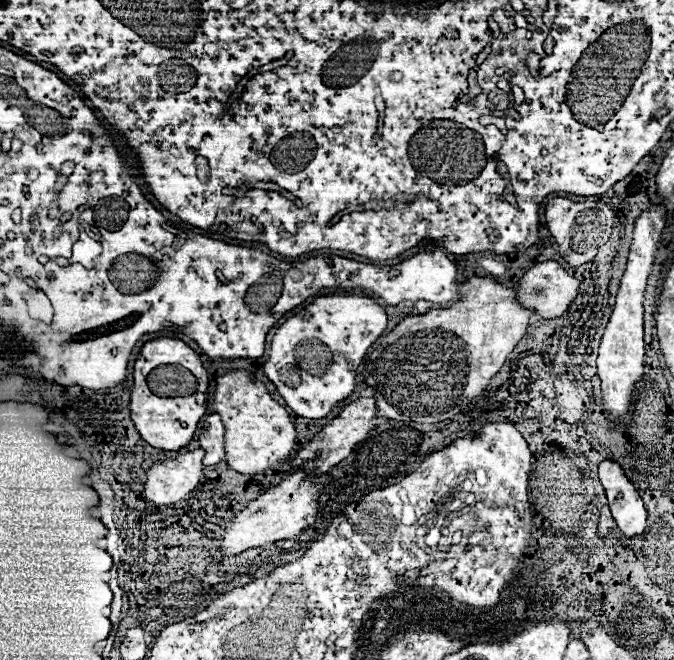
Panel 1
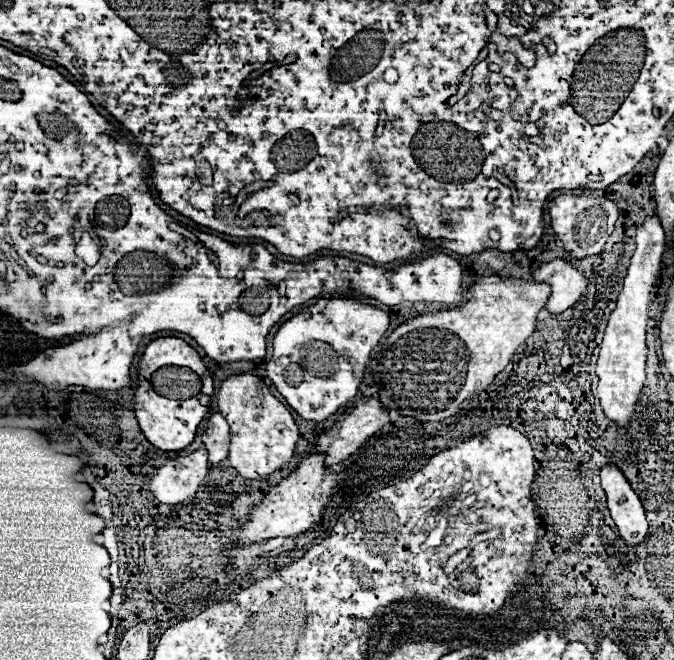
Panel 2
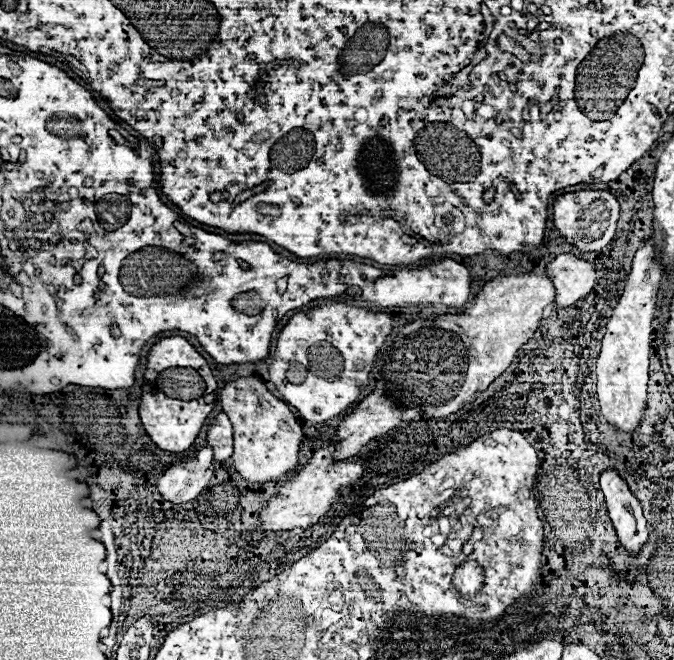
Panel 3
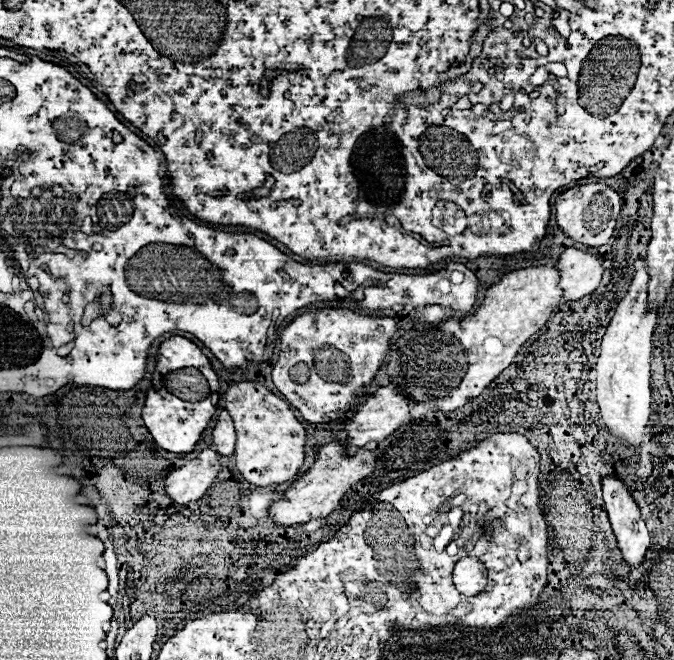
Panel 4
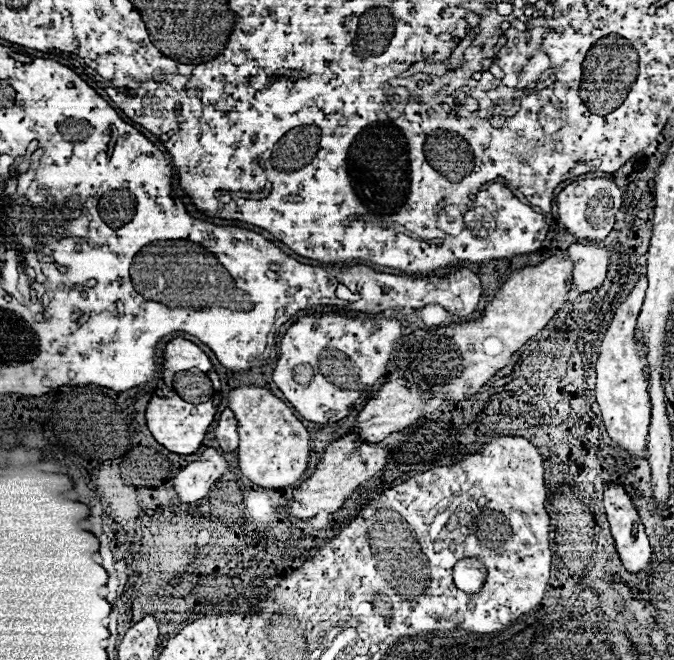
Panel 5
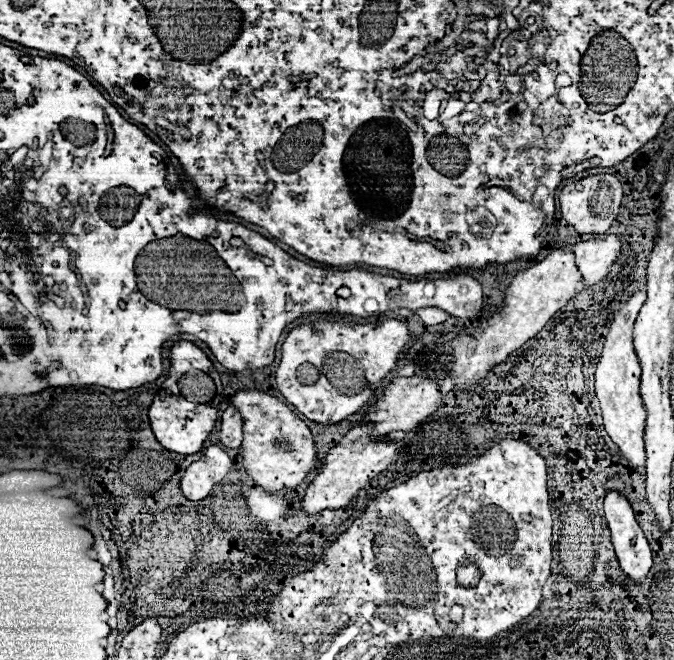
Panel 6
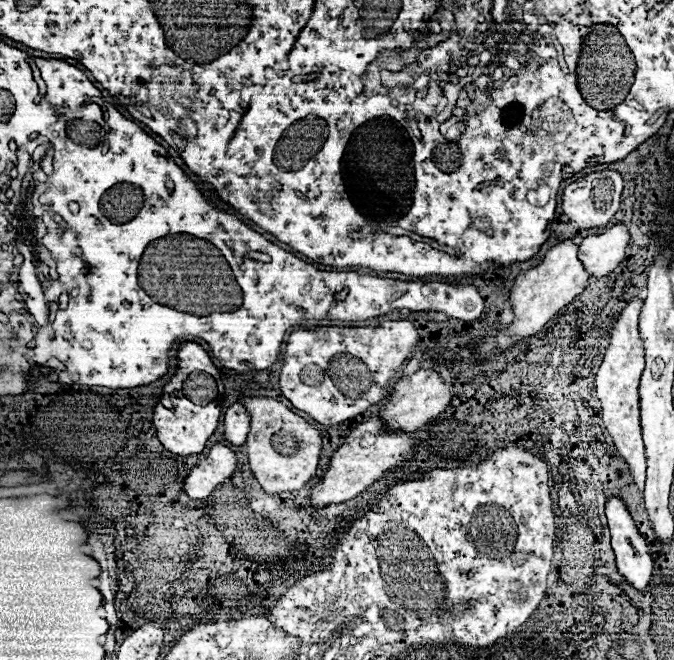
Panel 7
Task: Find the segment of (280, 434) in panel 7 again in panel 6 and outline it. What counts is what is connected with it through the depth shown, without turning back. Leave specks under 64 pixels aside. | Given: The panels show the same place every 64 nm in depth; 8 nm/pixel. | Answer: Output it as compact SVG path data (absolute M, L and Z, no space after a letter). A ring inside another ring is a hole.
M240 390L232 398L244 418L242 460L246 472L266 492L294 490L316 466L316 444L310 428L278 398L260 390Z

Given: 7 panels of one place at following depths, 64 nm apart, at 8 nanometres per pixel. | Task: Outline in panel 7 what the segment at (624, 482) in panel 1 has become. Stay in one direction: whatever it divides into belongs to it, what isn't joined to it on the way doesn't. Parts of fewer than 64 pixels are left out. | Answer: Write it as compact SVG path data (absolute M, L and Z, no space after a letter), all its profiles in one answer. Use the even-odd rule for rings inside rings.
M620 498L606 502L606 518L612 532L612 548L616 554L618 572L636 590L646 590L652 576L652 558L648 546L630 518L628 508Z

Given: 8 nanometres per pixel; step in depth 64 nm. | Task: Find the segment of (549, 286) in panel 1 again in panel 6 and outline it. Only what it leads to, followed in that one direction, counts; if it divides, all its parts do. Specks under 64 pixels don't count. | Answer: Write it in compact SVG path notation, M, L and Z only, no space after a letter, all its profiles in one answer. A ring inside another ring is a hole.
M608 234L578 242L572 246L572 250L576 256L576 264L580 266L584 284L592 286L608 276L610 266L622 252L622 240L616 234Z

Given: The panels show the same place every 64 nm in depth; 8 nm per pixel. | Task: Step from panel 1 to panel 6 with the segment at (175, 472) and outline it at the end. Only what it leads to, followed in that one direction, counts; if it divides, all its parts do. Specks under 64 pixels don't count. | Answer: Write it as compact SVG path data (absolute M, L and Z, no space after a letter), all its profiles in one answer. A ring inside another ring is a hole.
M208 446L204 456L186 468L186 474L180 480L180 490L188 500L202 500L230 470L232 458L226 454L224 446Z

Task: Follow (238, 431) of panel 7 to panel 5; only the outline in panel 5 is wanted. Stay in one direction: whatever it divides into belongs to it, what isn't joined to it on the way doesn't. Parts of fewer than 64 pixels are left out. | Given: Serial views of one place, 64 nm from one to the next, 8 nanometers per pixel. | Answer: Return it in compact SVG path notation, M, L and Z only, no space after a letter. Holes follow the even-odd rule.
M224 410L216 428L216 440L224 452L234 452L238 448L238 422L232 410Z

